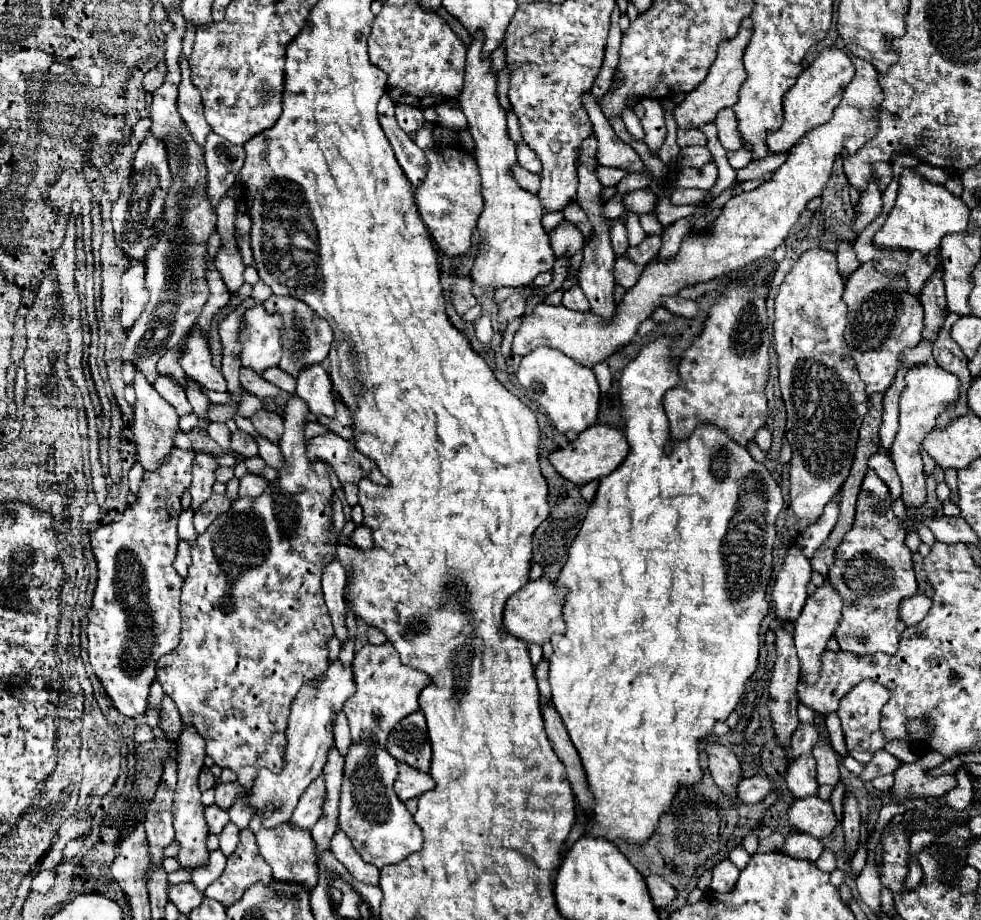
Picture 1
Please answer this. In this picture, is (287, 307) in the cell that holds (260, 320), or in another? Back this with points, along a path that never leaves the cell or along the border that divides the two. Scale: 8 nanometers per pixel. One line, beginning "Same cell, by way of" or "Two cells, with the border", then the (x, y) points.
Two cells, with the border (263, 304), (267, 312), (275, 313), (277, 311), (278, 315), (282, 316), (282, 323), (284, 323), (284, 329), (282, 329), (284, 352), (278, 367)

